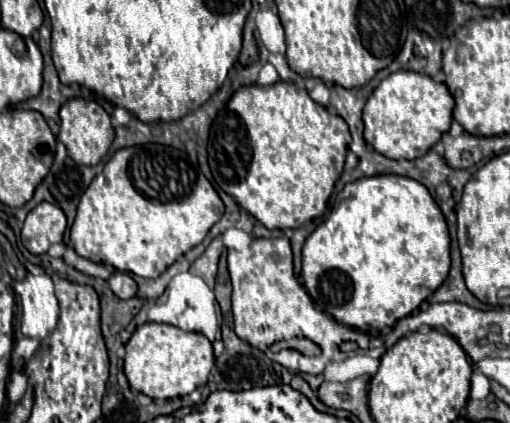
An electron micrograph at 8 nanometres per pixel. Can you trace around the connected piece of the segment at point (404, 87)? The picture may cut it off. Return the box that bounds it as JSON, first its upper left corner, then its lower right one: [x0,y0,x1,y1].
[362,71,454,161]

